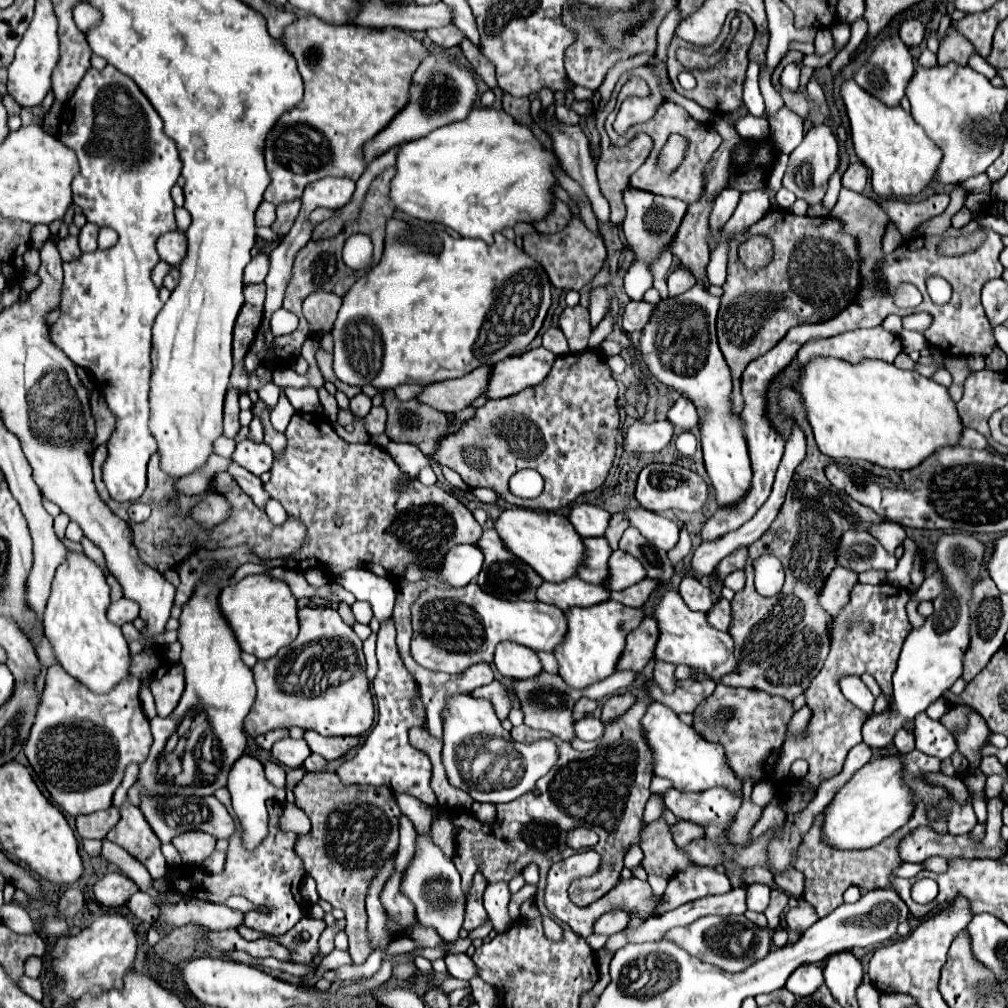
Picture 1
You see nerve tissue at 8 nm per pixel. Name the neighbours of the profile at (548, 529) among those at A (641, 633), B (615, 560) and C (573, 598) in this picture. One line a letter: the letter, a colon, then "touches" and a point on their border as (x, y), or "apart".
A: apart
B: apart
C: touches (559, 580)

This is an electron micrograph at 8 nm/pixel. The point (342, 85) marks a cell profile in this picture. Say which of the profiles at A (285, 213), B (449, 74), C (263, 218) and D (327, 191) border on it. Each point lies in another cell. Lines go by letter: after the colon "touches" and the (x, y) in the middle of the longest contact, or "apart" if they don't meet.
A: touches (288, 201)
B: touches (396, 113)
C: touches (269, 202)
D: touches (327, 176)

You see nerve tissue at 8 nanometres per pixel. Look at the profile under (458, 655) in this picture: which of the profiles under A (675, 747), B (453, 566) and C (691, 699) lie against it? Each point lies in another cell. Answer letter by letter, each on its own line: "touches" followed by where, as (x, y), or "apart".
A: apart
B: touches (462, 586)
C: apart

